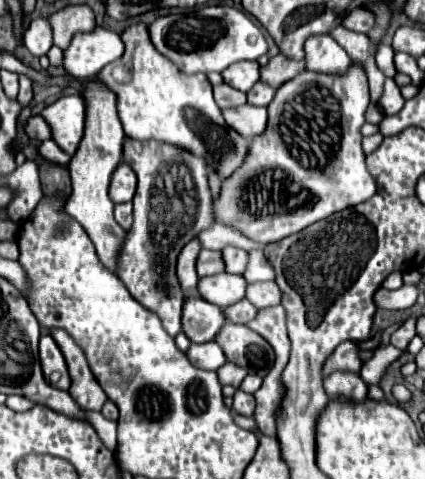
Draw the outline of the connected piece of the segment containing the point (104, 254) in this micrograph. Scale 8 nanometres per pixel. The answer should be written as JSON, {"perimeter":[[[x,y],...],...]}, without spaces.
{"perimeter":[[[88,84],[84,98],[86,98],[86,134],[68,166],[72,176],[72,194],[66,200],[64,212],[72,216],[78,224],[82,224],[82,228],[86,230],[86,234],[96,246],[98,258],[106,268],[114,272],[118,248],[122,246],[122,238],[126,230],[114,220],[114,212],[112,212],[114,202],[108,196],[108,188],[114,170],[122,162],[122,146],[126,134],[116,114],[116,96],[110,90],[98,84]]]}

